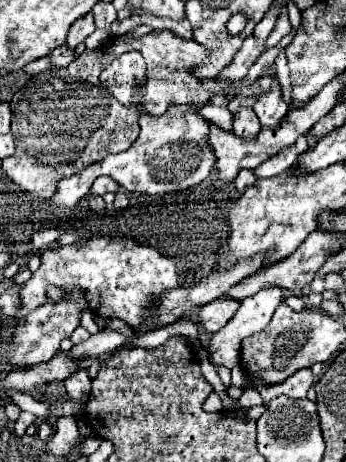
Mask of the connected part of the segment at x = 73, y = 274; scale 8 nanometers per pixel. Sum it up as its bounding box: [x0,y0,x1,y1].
[18,236,178,328]

